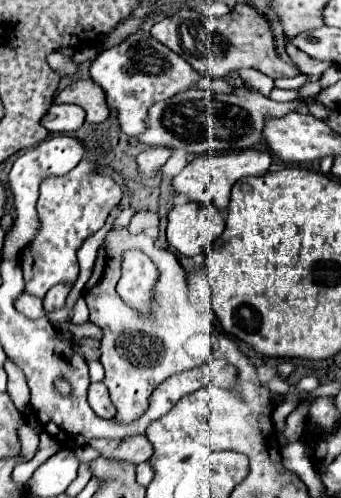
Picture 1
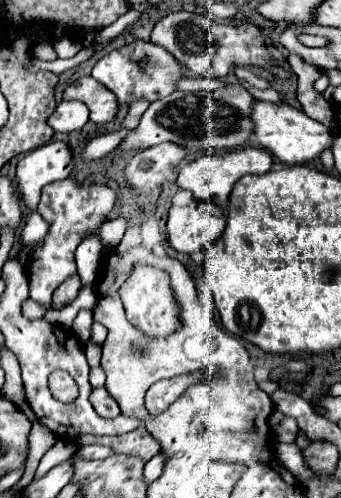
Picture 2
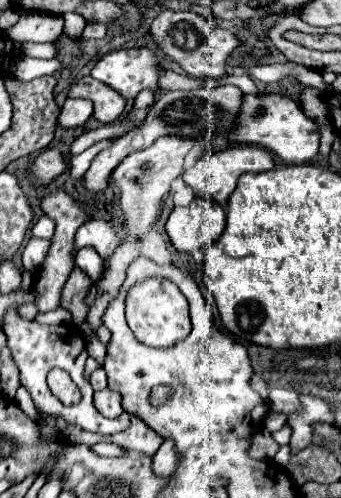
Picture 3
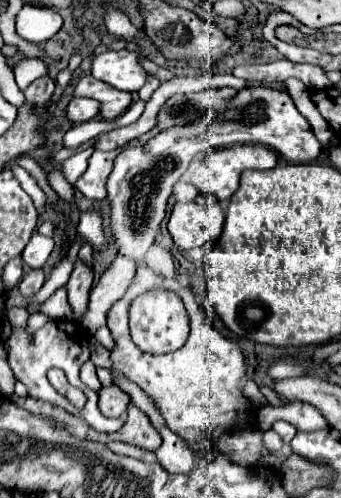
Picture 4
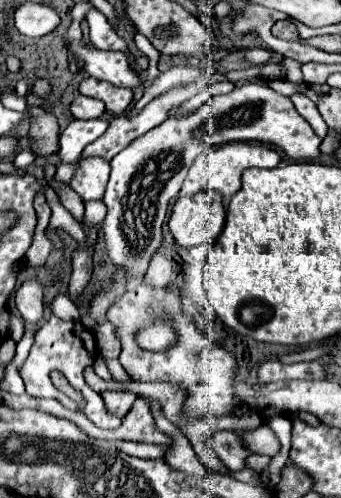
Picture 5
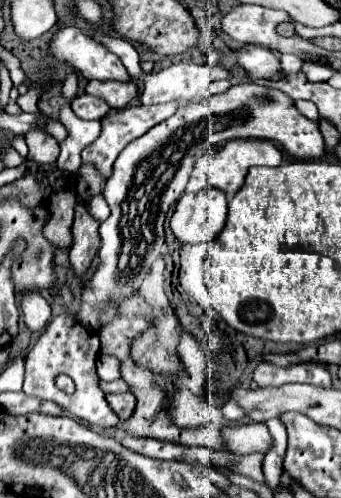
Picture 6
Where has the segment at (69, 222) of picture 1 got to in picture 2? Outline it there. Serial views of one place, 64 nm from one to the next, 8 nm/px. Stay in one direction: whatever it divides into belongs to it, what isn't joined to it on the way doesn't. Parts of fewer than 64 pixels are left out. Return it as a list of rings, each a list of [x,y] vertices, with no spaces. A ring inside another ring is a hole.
[[[66,178],[66,180],[58,180],[58,182],[52,182],[48,184],[44,190],[42,190],[42,198],[40,198],[40,204],[38,204],[38,212],[42,214],[44,220],[50,222],[50,230],[44,238],[44,244],[42,248],[36,252],[36,258],[32,262],[28,262],[28,280],[30,280],[30,298],[38,304],[42,304],[44,308],[50,308],[52,306],[52,292],[66,280],[70,278],[72,274],[76,274],[76,262],[74,262],[74,250],[76,246],[86,238],[88,232],[96,230],[106,218],[106,214],[110,214],[110,210],[114,208],[114,202],[116,202],[116,192],[110,190],[108,186],[102,186],[102,184],[92,184],[92,186],[82,186],[82,184],[76,184],[72,178]]]

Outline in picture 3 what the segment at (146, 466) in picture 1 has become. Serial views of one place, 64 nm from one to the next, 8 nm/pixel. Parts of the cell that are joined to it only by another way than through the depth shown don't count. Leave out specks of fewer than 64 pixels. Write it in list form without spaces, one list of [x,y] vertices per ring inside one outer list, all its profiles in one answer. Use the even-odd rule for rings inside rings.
[[[164,438],[162,446],[154,454],[154,464],[152,464],[154,474],[158,474],[158,476],[170,476],[170,474],[176,472],[178,464],[180,464],[180,456],[178,456],[178,452],[174,448],[174,442],[170,438]]]

